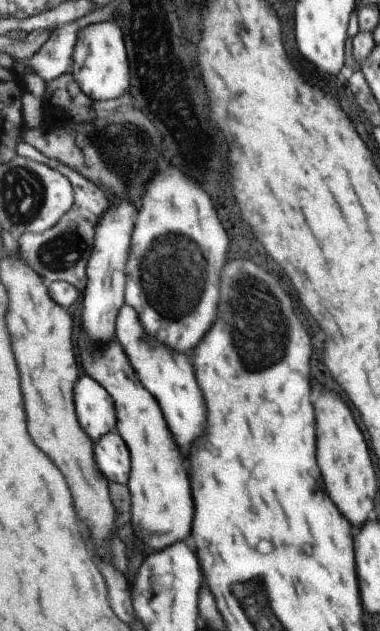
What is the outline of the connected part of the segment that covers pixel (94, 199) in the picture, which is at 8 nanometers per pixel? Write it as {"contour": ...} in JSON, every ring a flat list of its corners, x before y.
{"contour":[[22,142,18,146,18,154,36,162,42,162,58,172,62,172,66,178,70,178,70,182,74,184,74,192,76,192,76,204,74,208,54,226,54,230,48,230,44,234,24,234,18,244,20,244,20,254,22,258,34,268,38,270,38,274,46,280,48,286,52,286,52,282,70,282,74,284,80,294,86,292,88,288,88,260,94,254,96,248,96,234,98,234,98,226,102,224,102,218,106,216,106,212,112,206,112,198,110,194,96,182,88,180,84,174,80,174,78,170,70,168,68,164,60,162,60,160,52,160,48,158,40,148]]}

